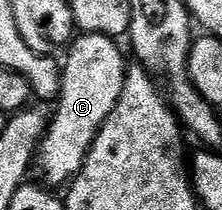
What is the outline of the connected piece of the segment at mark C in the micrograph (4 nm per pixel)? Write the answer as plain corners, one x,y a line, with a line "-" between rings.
82,32
65,51
66,62
64,58
61,63
62,88
56,99
58,111
49,119
46,137
40,143
40,162
42,158
45,181
51,187
58,188
61,182
69,183
78,175
104,120
108,120
116,100
120,100
128,61
114,42
117,41
109,34

